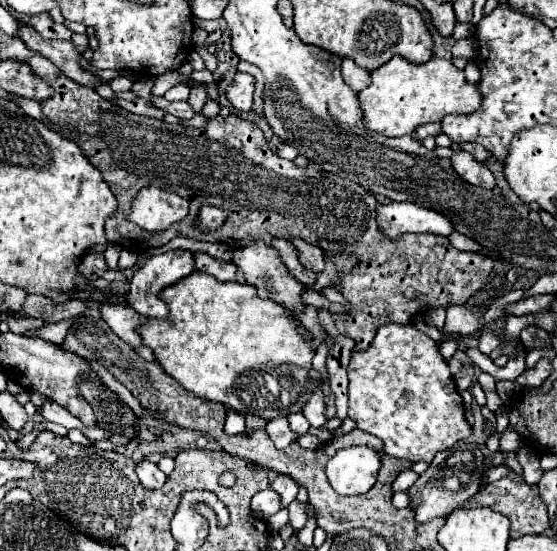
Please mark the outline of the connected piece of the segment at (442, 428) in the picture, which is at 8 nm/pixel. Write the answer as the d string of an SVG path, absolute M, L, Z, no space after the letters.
M382 324L370 348L352 356L348 378L348 418L356 428L380 438L384 452L394 458L430 464L436 452L472 434L438 342L412 324Z

